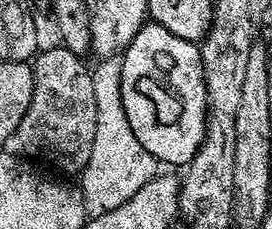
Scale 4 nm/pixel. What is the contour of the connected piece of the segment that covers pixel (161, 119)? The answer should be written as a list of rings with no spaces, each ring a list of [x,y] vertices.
[[[146,23],[121,54],[122,102],[124,115],[140,139],[144,151],[148,151],[163,166],[185,167],[196,155],[206,134],[206,79],[202,70],[202,50],[193,41],[185,41],[162,25]]]

